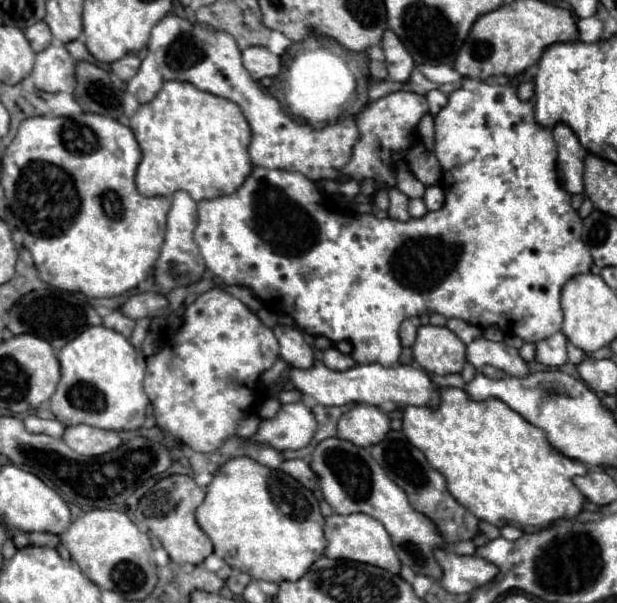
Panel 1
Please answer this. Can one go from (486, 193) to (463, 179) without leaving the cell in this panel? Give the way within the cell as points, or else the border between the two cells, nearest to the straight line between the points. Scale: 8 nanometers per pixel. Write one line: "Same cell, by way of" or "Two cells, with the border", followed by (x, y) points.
Same cell, by way of (476, 177)

